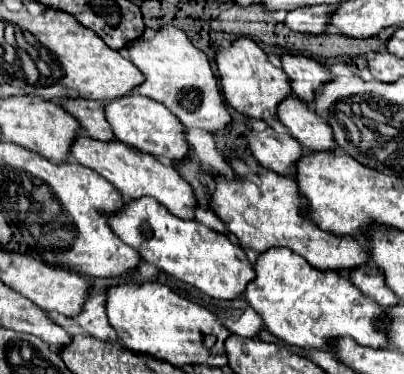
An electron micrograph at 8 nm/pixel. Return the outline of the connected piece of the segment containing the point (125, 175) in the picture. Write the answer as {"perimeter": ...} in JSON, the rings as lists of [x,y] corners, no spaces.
{"perimeter":[[[77,136],[69,148],[69,160],[77,162],[81,166],[87,166],[101,174],[105,180],[109,180],[117,192],[131,200],[131,198],[141,198],[141,196],[153,196],[159,204],[169,208],[169,212],[177,216],[185,216],[185,220],[193,218],[191,208],[195,206],[195,196],[193,188],[177,174],[173,164],[163,164],[155,156],[141,152],[137,148],[131,148],[119,140],[93,140],[89,136]]]}

